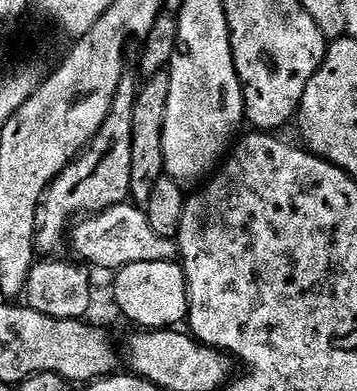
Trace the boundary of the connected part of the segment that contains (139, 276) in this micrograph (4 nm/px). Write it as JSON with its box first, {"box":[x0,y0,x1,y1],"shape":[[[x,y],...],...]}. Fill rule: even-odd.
{"box":[114,262,190,330],"shape":[[[142,262],[117,269],[114,300],[118,308],[142,330],[170,330],[187,319],[190,303],[186,293],[186,272],[181,263]]]}

